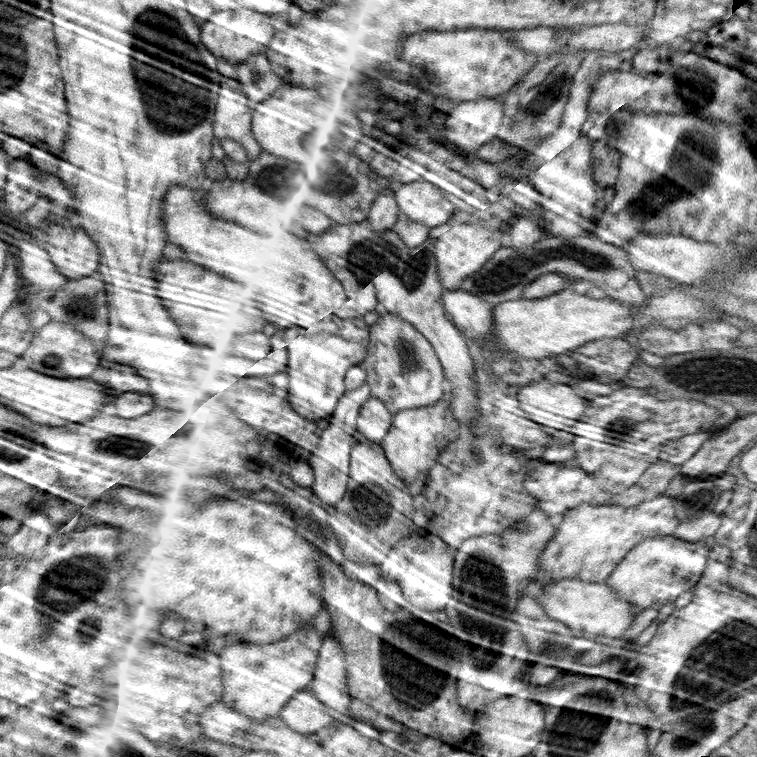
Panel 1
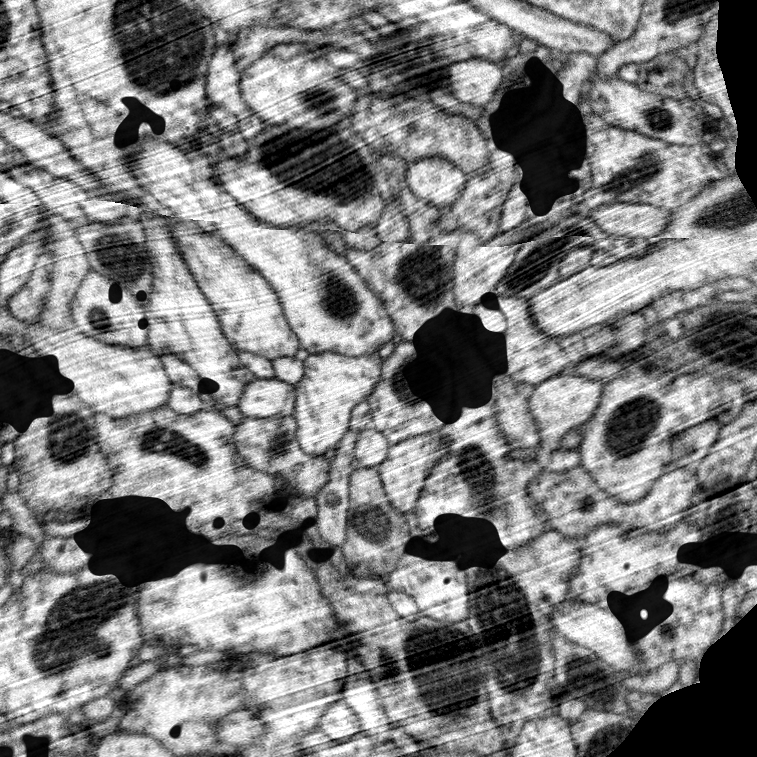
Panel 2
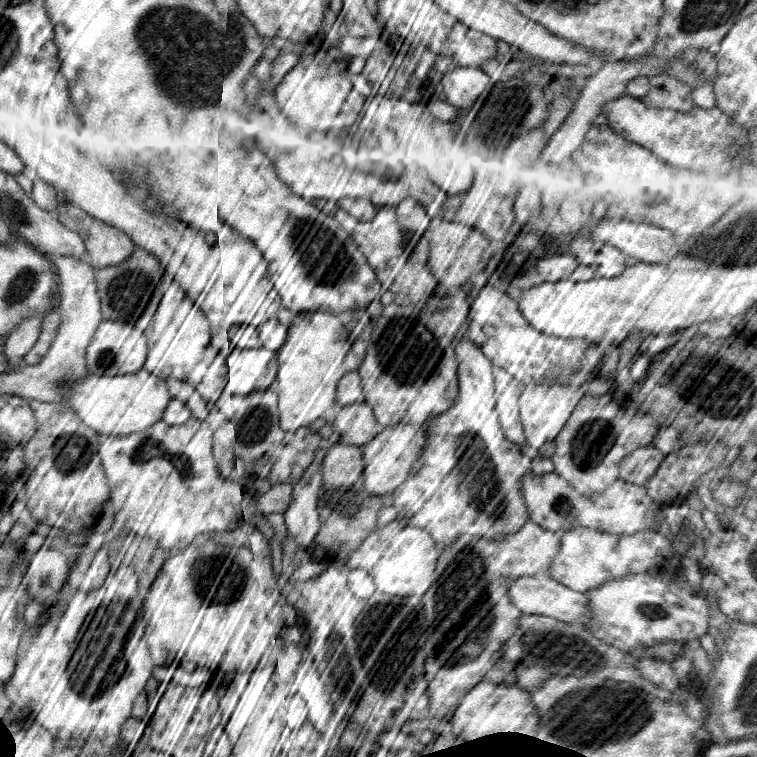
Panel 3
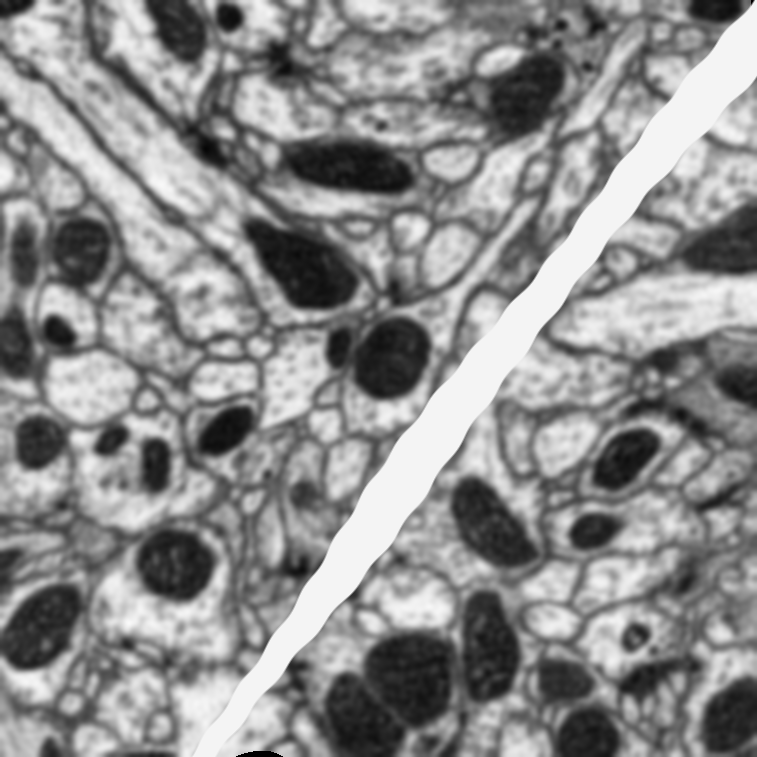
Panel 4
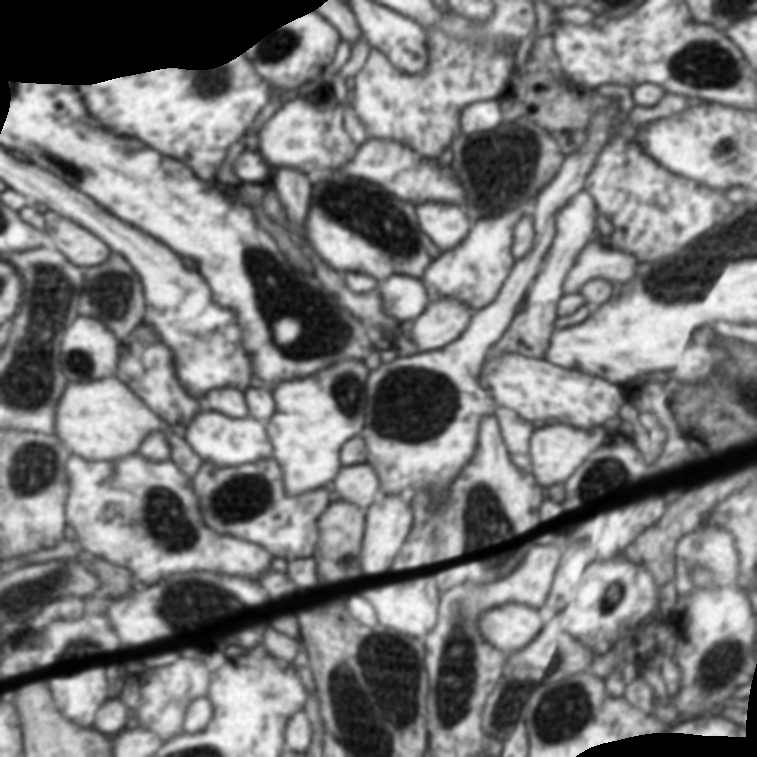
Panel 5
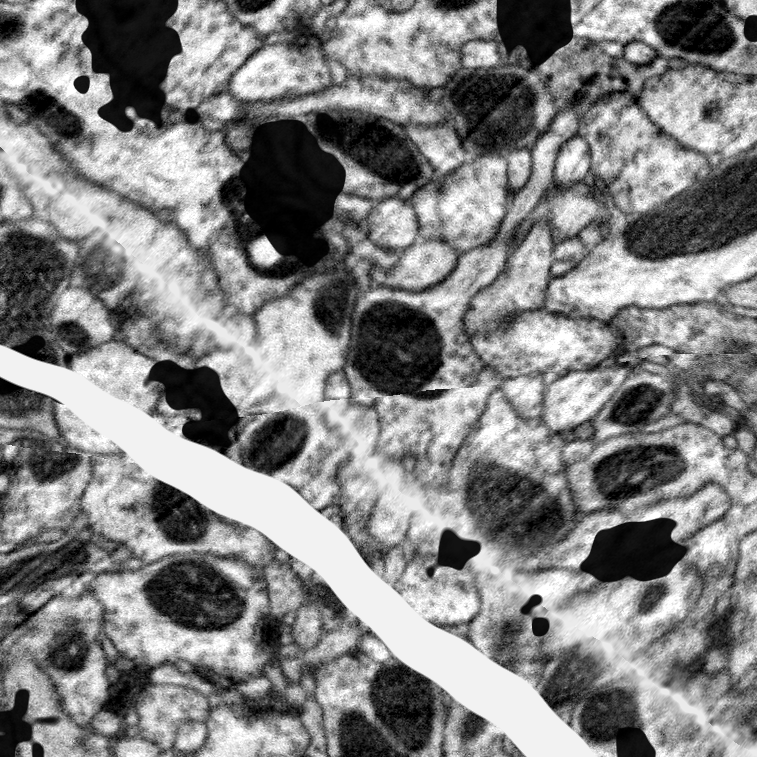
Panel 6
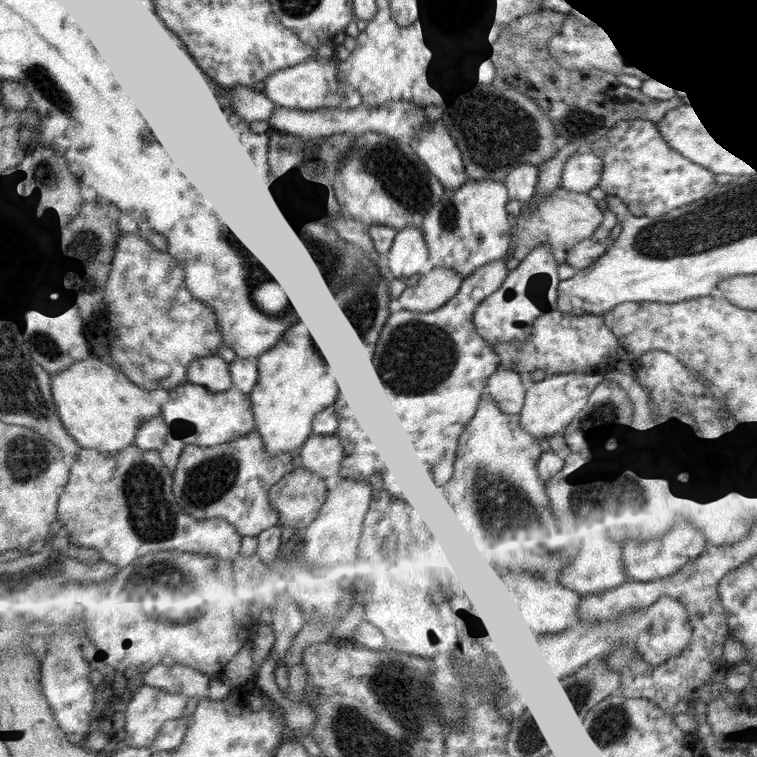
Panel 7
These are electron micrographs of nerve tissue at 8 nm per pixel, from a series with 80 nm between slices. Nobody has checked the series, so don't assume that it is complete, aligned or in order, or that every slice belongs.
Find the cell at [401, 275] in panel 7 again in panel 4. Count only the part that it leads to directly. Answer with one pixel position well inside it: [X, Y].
[408, 231]

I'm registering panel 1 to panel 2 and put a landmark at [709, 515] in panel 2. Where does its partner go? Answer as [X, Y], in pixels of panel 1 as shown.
[691, 494]

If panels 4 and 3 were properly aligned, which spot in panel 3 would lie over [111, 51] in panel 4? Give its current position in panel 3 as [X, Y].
[107, 102]

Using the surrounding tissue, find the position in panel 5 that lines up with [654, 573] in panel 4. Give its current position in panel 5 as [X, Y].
[633, 513]

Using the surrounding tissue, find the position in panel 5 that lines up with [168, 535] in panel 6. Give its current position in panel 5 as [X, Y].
[161, 552]

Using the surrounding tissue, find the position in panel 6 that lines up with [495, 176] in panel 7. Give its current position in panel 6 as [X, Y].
[493, 160]

